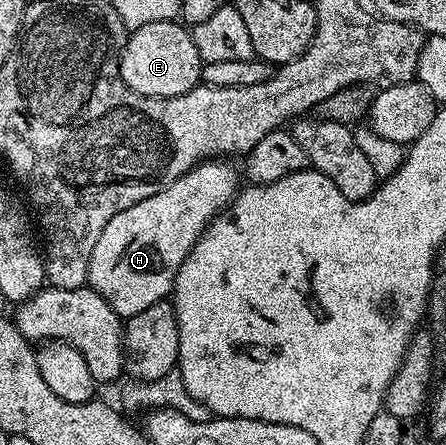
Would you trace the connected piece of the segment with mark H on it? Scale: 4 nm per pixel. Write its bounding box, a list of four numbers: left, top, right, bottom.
[89,162,240,318]

